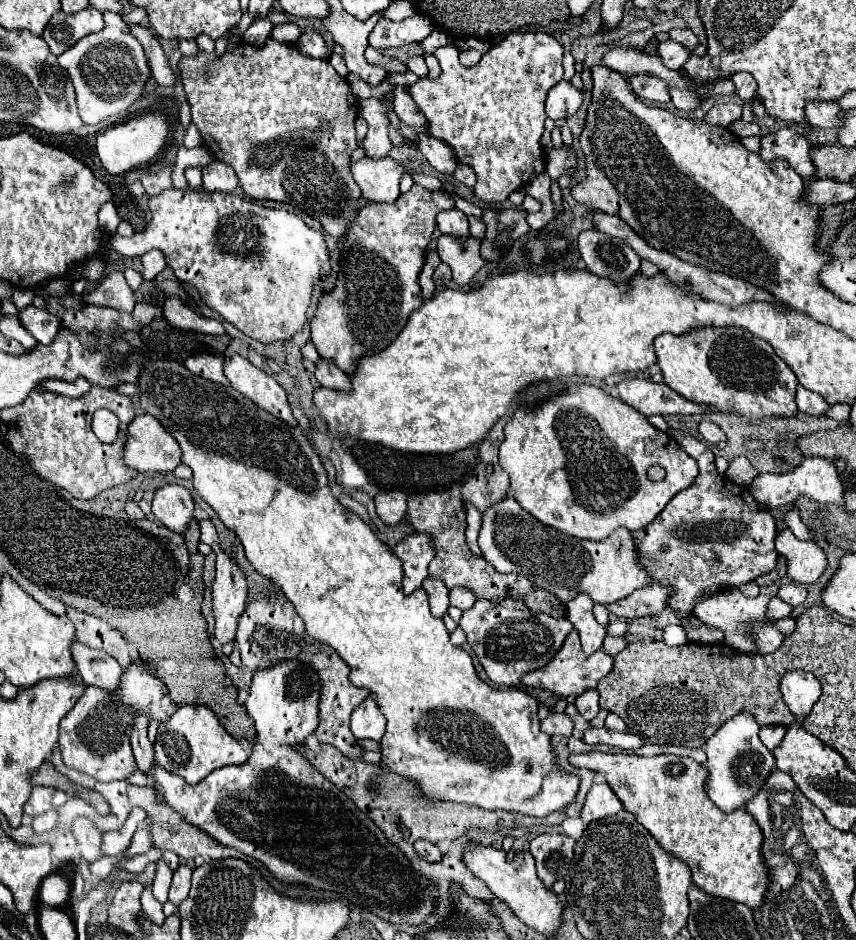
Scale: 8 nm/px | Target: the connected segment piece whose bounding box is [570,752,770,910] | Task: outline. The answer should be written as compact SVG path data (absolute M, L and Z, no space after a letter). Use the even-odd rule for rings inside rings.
M588 752L574 754L570 762L580 768L590 768L594 772L602 772L608 778L608 784L614 788L616 796L622 800L624 808L634 812L636 818L644 824L644 828L664 846L664 850L682 858L692 870L692 882L712 896L720 896L732 902L742 902L752 910L758 910L770 886L770 872L762 858L764 834L758 822L744 810L738 808L730 814L722 812L706 794L708 772L702 764L688 756L638 756L638 754L604 754L604 752Z

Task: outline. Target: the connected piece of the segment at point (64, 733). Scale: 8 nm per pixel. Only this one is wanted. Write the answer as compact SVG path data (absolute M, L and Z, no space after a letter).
M134 660L134 664L126 666L120 676L120 684L116 690L108 692L98 686L88 686L76 706L62 718L60 724L60 750L62 760L68 768L80 770L98 782L126 780L136 770L134 752L130 746L130 732L134 724L136 712L146 714L150 720L166 722L170 716L162 710L162 698L168 696L168 688L156 676L148 672L142 660Z

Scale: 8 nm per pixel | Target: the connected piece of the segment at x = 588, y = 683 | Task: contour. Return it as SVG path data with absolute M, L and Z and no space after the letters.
M572 630L564 642L564 646L560 648L560 652L554 656L554 660L546 666L546 668L540 668L538 672L532 672L532 674L526 674L522 684L526 686L534 686L534 688L548 688L560 696L580 696L582 692L590 690L590 688L596 688L596 684L608 676L614 668L614 658L604 650L596 650L594 654L586 654L582 650L582 644L580 644L580 634L578 630Z

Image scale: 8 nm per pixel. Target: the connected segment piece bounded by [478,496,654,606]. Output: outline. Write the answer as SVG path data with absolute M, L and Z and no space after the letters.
M512 496L484 512L478 544L484 558L498 572L520 572L534 584L550 590L562 602L584 592L594 604L608 606L654 584L650 574L642 568L638 548L626 528L614 530L602 542L578 540L540 524L534 516L522 510Z

